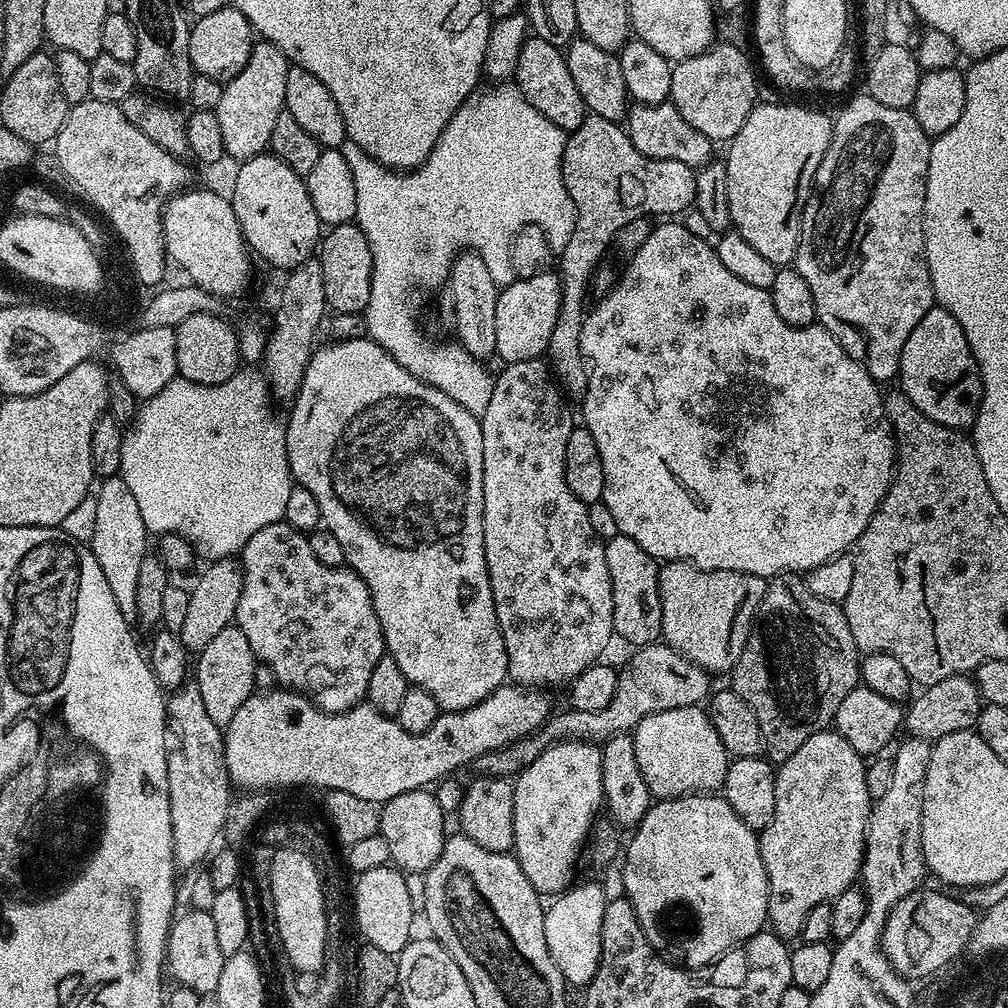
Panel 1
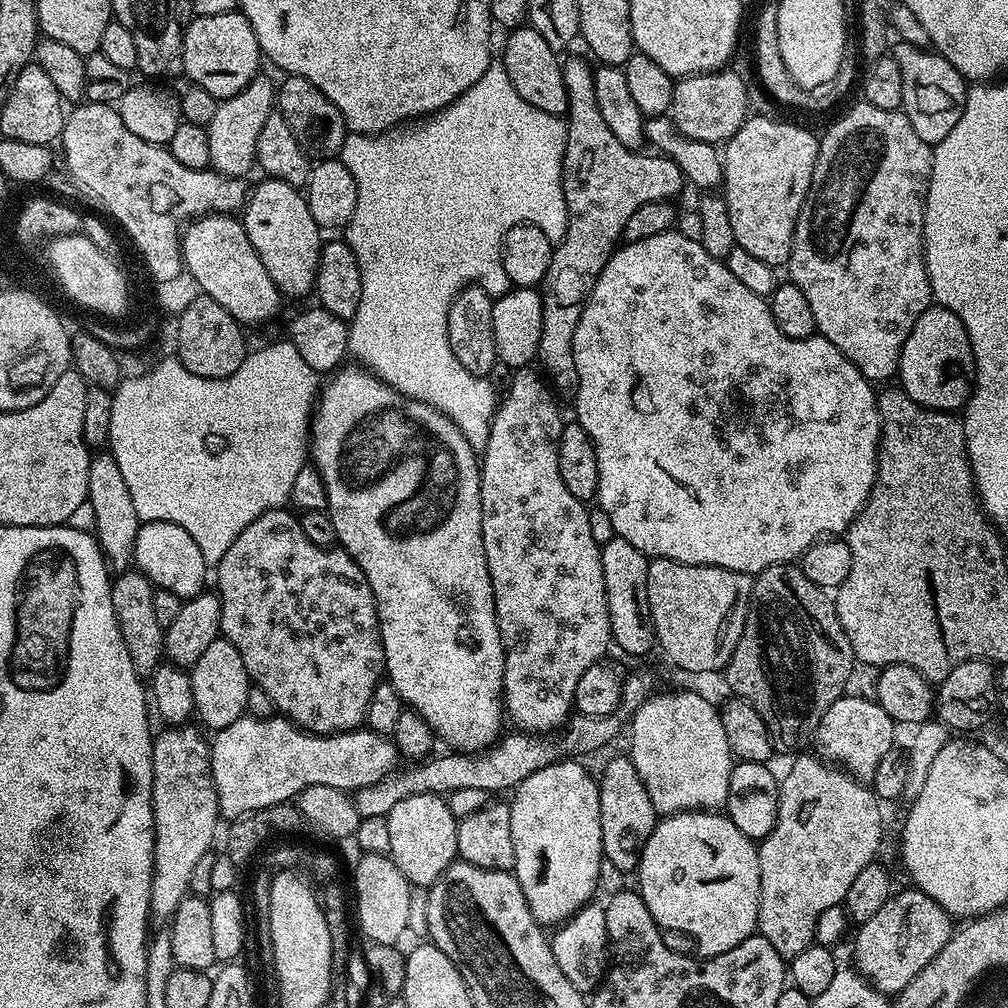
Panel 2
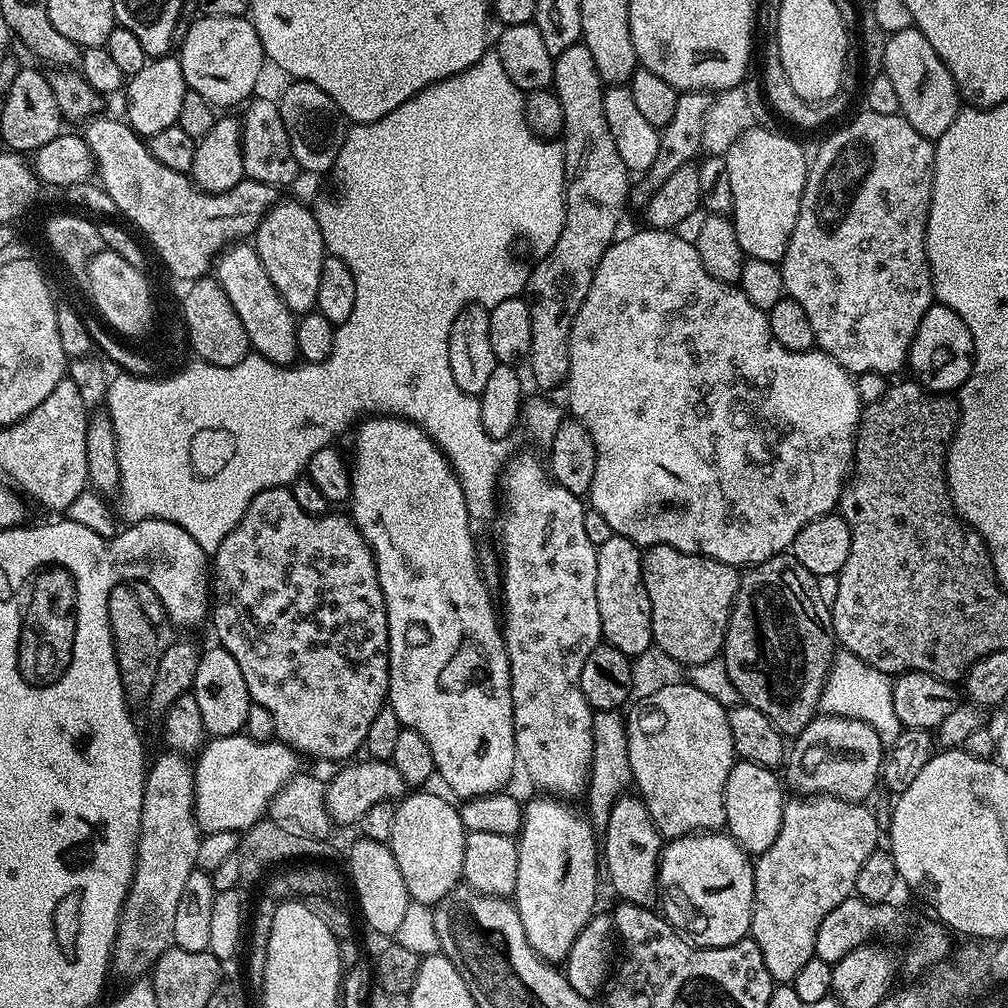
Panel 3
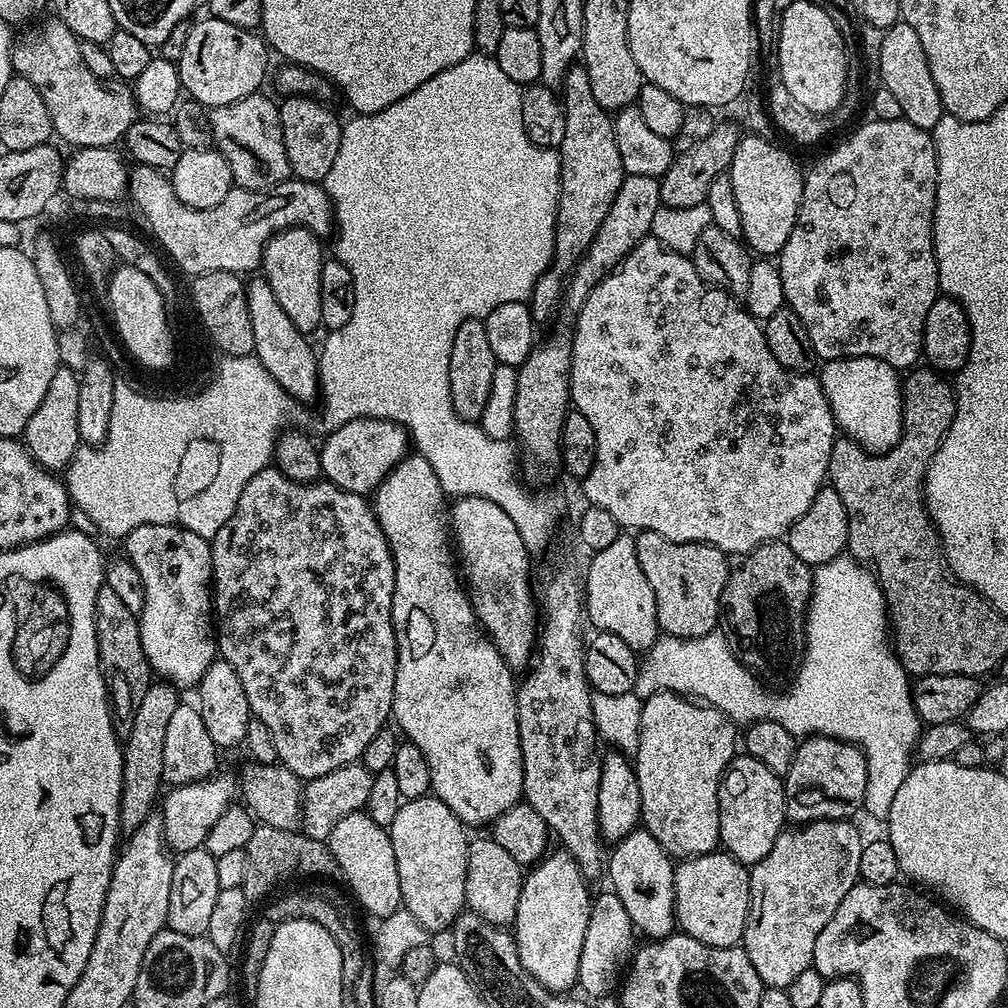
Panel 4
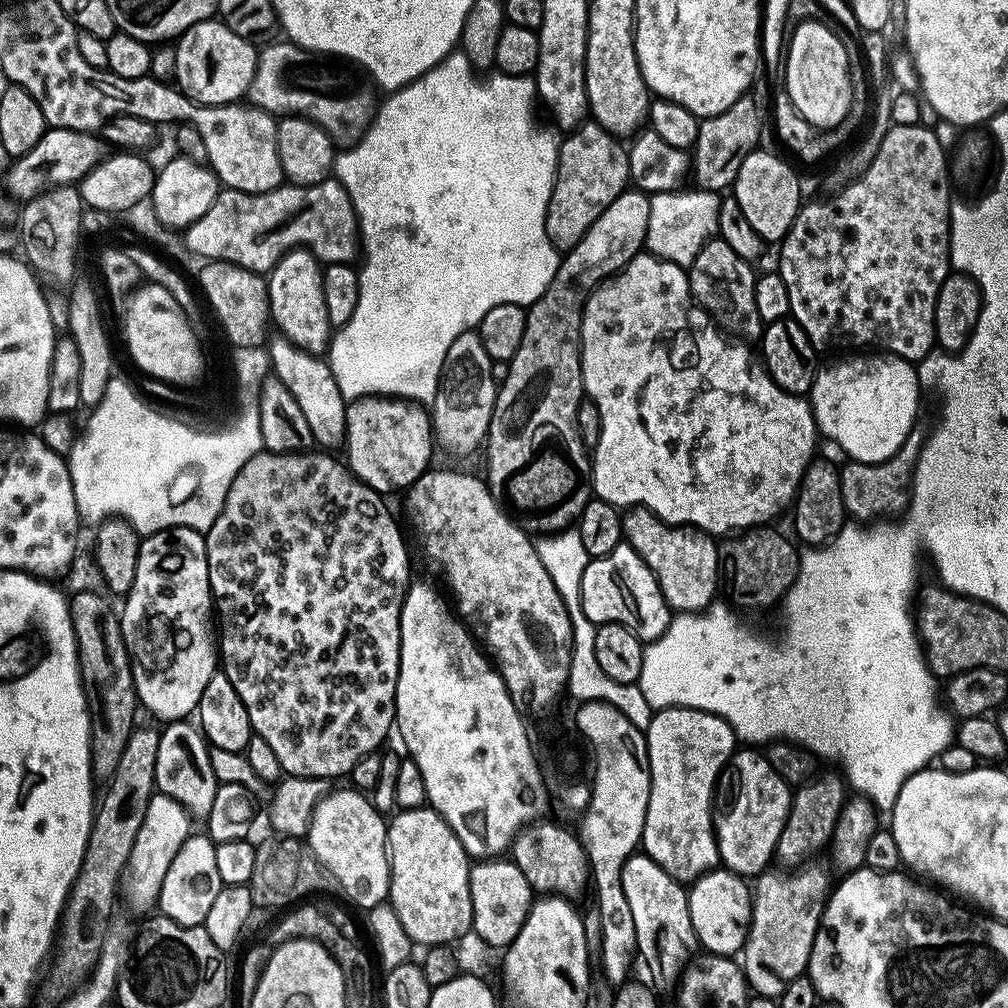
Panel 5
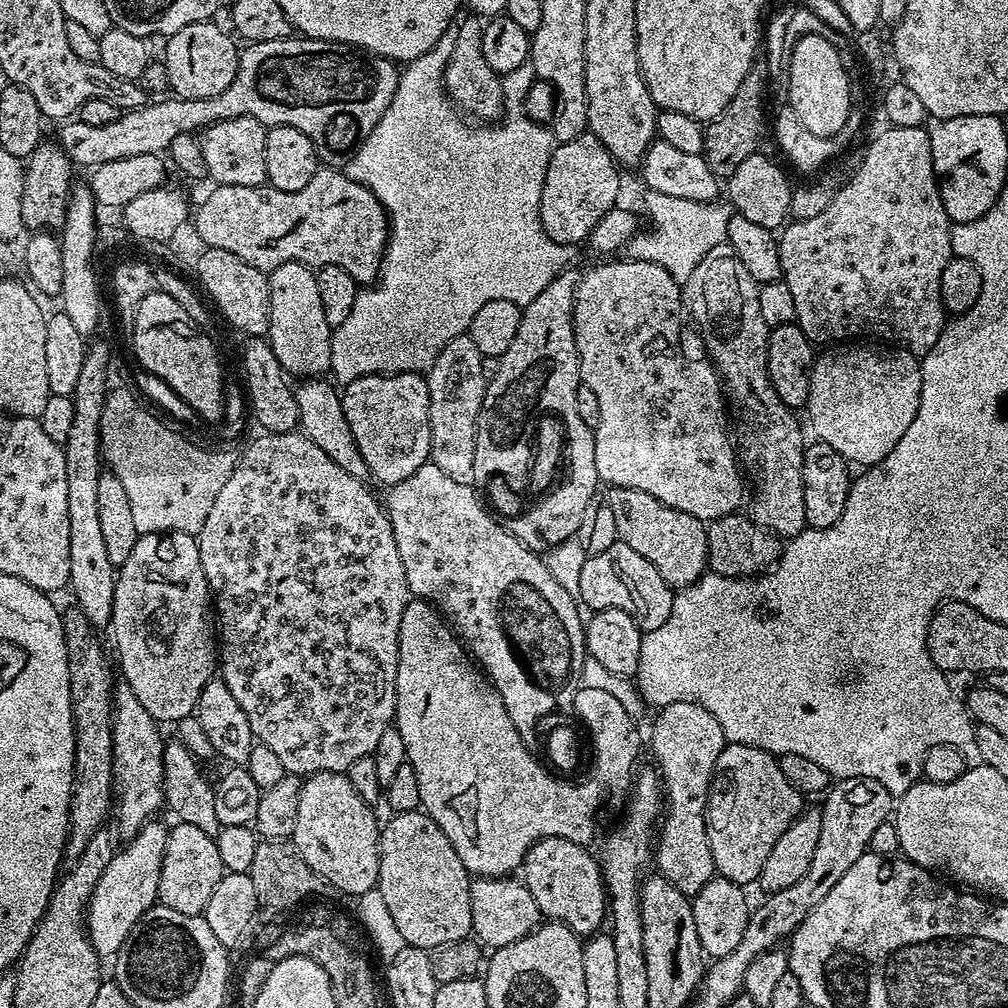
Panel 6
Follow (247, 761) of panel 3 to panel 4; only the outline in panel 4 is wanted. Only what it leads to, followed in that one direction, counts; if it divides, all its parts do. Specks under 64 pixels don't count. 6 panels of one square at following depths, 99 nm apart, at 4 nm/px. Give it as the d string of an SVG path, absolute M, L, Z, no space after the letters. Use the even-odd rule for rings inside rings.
M213 774L207 780L199 780L193 784L177 784L163 793L164 842L173 853L189 852L201 847L210 834L210 826L218 822L227 808L233 807L235 800L232 799L237 799L238 796L237 781L233 777L231 780L228 776L220 775Z

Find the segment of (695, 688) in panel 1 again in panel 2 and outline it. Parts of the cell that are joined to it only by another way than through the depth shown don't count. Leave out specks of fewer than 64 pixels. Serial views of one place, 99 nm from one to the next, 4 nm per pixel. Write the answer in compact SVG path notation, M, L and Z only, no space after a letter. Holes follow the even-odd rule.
M629 671L624 678L624 689L622 690L620 707L616 709L613 715L581 716L576 714L564 725L562 734L529 734L516 730L513 731L513 736L506 737L507 735L505 735L503 739L493 744L491 748L485 748L484 751L479 754L448 754L452 756L433 755L423 762L418 762L408 767L410 769L406 772L396 770L393 771L391 776L382 778L370 786L355 789L354 801L357 811L362 818L365 816L387 817L388 812L394 810L394 806L398 806L398 802L402 802L402 798L410 798L418 794L447 797L448 793L454 790L482 790L489 794L504 791L507 793L509 790L514 790L518 787L526 778L530 778L530 774L542 770L548 764L555 764L556 761L561 758L584 758L587 752L596 752L599 748L606 747L607 744L619 734L620 727L622 727L623 724L625 727L626 721L644 705L645 700L648 699L650 693L653 691L653 688L651 688L652 680L646 673Z

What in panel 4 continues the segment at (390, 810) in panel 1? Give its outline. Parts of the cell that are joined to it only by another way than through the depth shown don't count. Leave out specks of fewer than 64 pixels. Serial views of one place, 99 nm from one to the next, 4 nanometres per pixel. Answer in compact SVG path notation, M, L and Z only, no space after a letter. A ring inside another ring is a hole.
M434 794L405 800L394 817L390 835L394 862L398 862L402 906L418 918L429 934L451 929L452 923L465 911L470 836L464 832L466 825Z

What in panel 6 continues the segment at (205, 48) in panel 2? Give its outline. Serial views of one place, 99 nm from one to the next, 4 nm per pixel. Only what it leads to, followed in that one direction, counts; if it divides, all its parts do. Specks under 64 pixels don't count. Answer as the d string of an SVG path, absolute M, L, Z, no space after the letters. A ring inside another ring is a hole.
M205 22L191 24L167 37L165 44L168 45L164 48L162 61L169 75L169 89L179 99L214 98L214 94L222 94L222 90L234 82L234 76L238 74L241 49L236 48L237 41L229 36L216 22Z

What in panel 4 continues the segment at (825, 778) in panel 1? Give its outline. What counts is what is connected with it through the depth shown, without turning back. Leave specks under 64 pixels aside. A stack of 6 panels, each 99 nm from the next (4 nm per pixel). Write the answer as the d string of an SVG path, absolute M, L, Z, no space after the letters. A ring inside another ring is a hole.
M851 819L815 820L813 824L785 827L770 854L751 865L752 906L742 947L767 987L787 990L802 970L813 967L818 934L832 922L834 910L842 906L860 880L858 862L866 840L852 823Z

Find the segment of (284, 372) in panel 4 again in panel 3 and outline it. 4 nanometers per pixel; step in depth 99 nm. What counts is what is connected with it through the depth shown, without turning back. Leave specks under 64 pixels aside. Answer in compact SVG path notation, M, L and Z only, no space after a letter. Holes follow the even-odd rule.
M237 242L225 247L214 261L214 278L226 290L234 314L242 318L242 326L248 335L251 351L257 356L264 356L275 364L291 365L297 359L296 326L297 317L282 302L282 294L274 290L262 258L258 258L255 247L248 242Z

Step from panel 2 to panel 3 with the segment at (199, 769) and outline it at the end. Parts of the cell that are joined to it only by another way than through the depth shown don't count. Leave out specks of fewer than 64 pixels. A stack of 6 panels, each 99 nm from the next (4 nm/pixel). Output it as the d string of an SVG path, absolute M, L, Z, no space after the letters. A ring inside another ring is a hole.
M171 750L151 761L144 777L144 793L142 794L142 822L140 837L136 847L136 869L132 875L132 885L124 908L120 911L120 925L116 931L116 941L112 947L110 968L124 979L143 977L151 973L156 960L166 949L173 947L174 918L178 911L178 902L182 898L182 889L186 887L186 878L197 871L196 859L202 833L196 826L196 774L194 764L187 755Z

